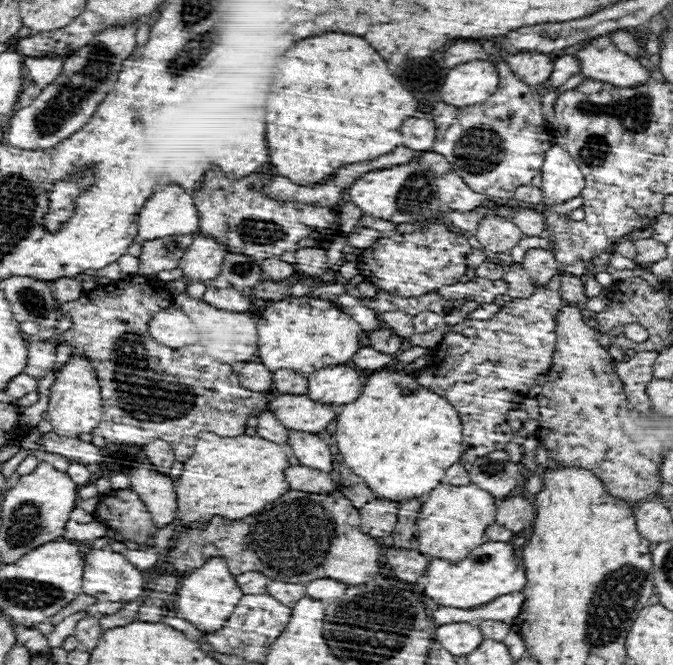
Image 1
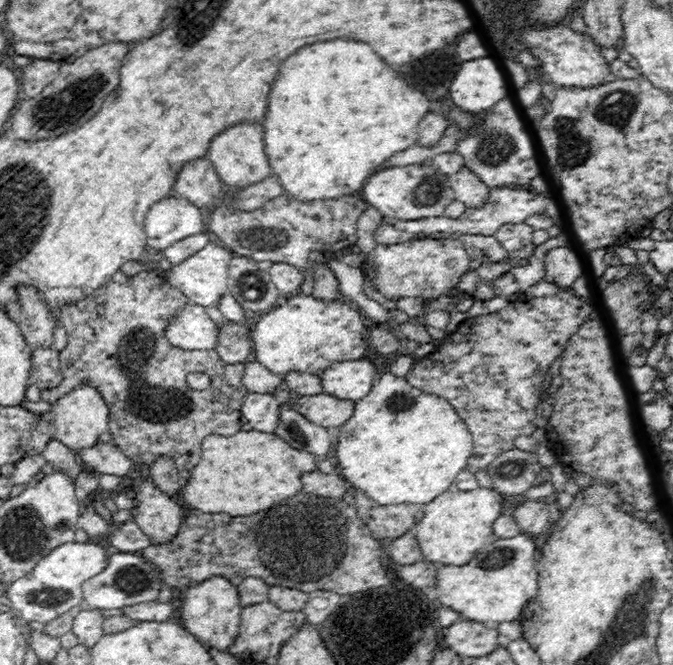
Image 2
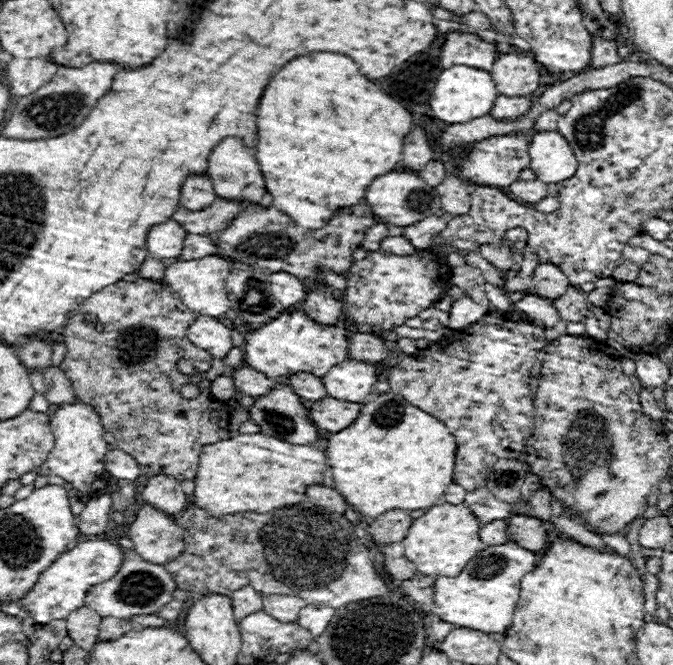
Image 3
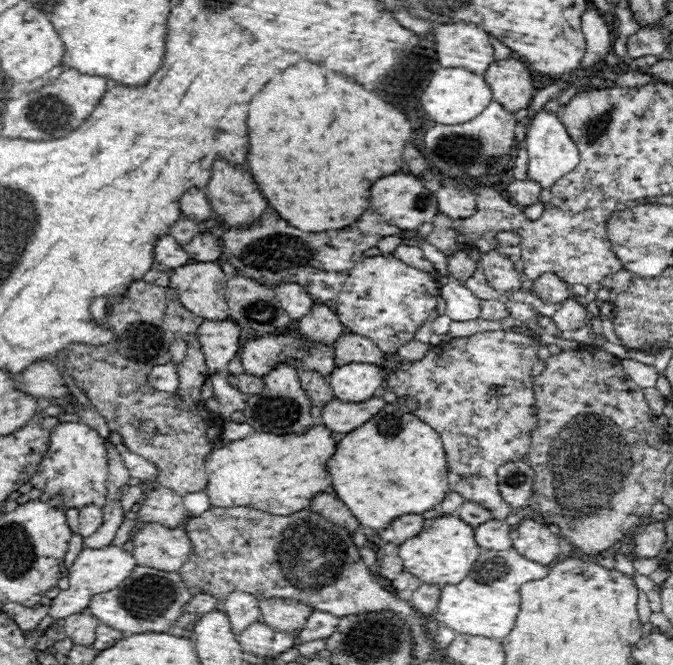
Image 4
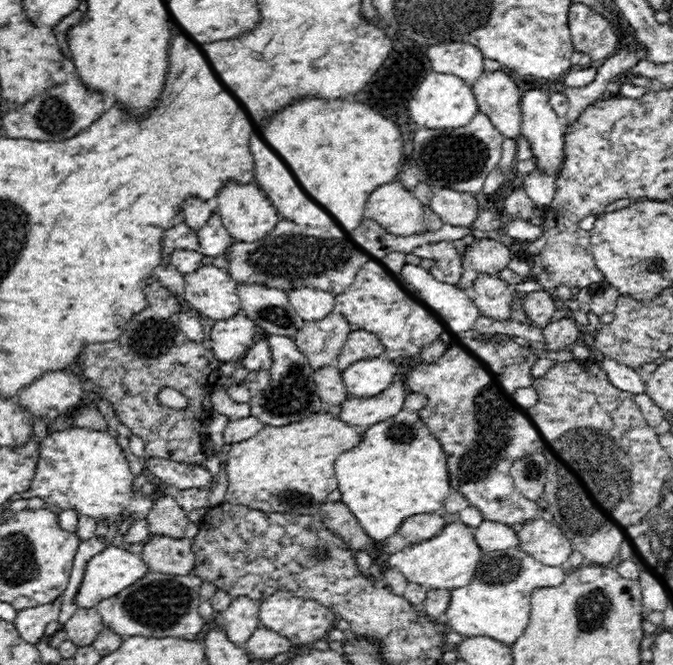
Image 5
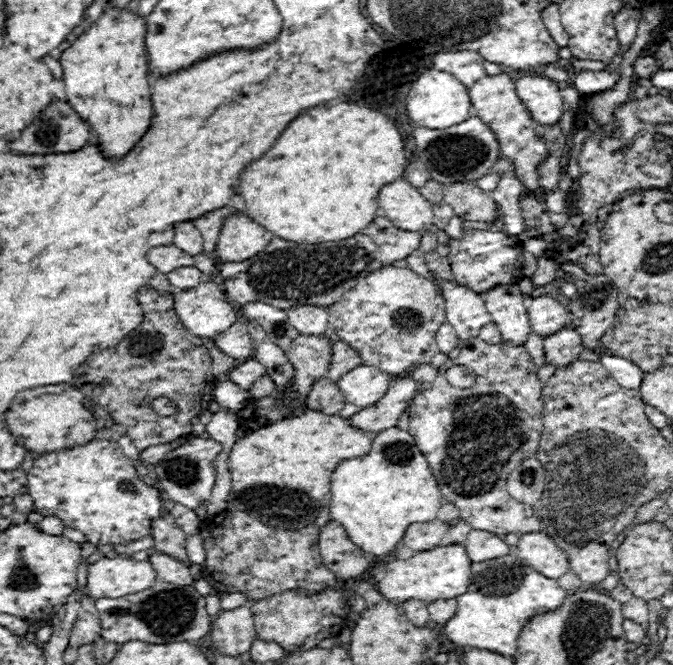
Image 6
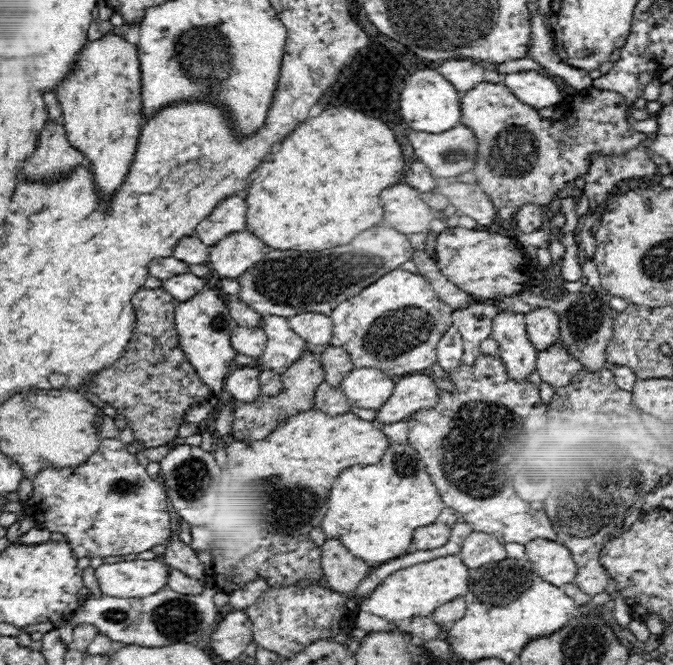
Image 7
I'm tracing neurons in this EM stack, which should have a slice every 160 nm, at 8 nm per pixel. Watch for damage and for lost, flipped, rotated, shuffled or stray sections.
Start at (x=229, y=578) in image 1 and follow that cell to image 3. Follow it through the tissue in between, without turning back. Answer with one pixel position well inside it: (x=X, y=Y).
(x=216, y=637)

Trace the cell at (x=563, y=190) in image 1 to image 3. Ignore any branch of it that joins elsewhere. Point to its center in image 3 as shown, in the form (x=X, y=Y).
(x=552, y=158)

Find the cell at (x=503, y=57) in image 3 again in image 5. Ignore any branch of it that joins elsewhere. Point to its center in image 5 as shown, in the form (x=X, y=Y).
(x=497, y=97)

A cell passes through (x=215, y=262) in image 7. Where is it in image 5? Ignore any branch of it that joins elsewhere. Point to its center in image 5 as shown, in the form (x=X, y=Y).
(x=249, y=216)

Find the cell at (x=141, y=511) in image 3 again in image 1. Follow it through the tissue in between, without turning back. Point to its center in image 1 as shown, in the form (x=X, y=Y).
(x=159, y=493)

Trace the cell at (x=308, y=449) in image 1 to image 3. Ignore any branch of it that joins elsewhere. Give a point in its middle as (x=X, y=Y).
(x=281, y=414)

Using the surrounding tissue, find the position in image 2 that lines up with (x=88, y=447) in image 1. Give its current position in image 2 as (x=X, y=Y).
(x=91, y=446)

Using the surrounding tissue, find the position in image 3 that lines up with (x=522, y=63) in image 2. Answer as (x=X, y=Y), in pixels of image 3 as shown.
(x=539, y=55)

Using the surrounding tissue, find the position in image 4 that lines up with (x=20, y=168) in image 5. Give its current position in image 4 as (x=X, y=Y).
(x=15, y=172)

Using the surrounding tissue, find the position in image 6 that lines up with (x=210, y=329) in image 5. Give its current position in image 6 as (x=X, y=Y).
(x=203, y=335)

